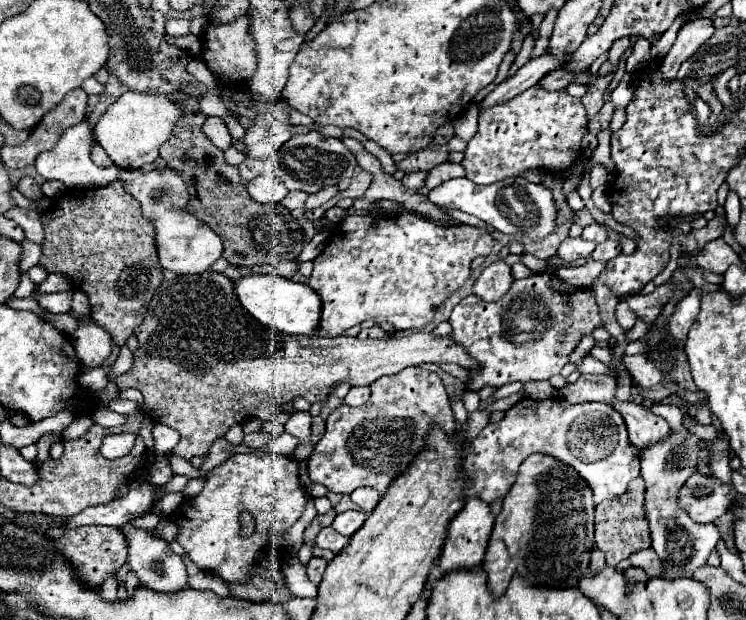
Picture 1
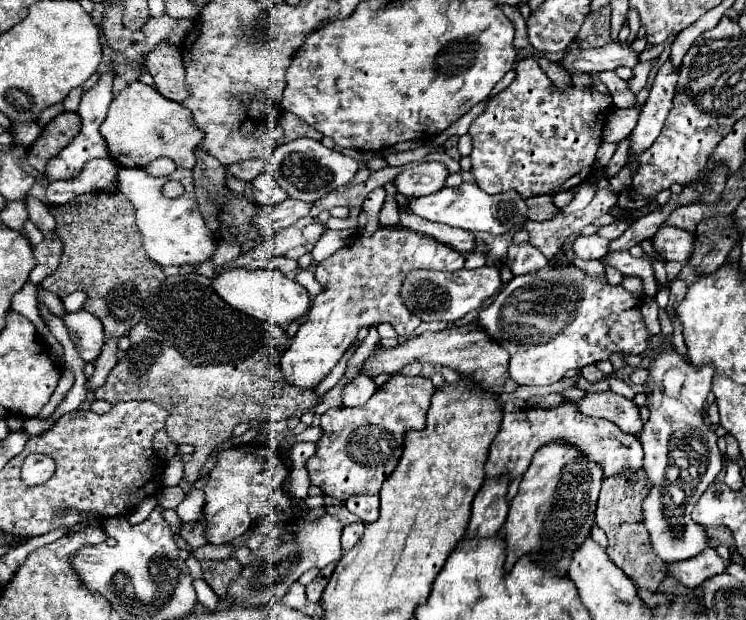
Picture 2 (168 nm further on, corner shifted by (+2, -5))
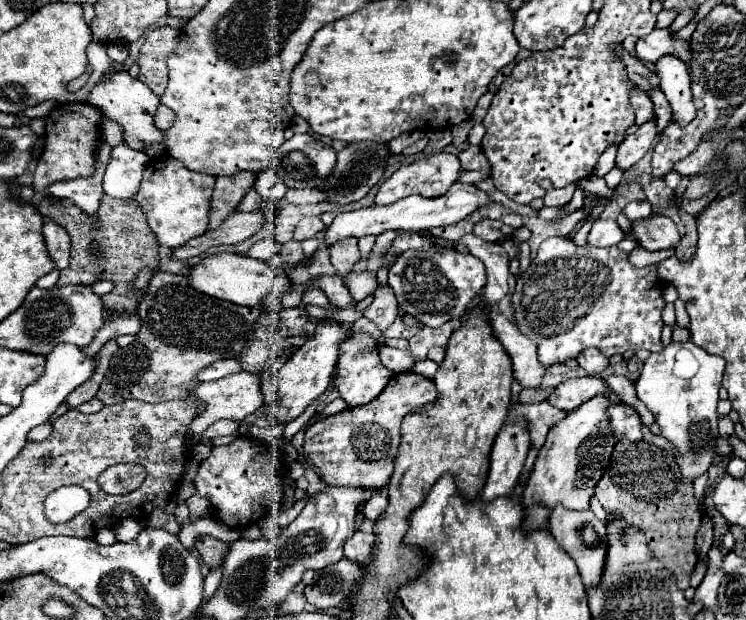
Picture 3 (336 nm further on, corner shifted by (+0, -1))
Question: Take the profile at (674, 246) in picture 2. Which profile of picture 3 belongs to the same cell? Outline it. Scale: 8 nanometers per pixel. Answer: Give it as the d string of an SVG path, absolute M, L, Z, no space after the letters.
M654 213L652 217L638 219L632 223L632 233L638 239L640 247L646 251L660 251L670 249L680 243L678 227L672 219Z

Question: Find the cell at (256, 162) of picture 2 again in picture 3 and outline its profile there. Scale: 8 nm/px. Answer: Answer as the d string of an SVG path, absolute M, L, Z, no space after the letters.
M240 173L236 177L216 177L208 229L218 229L222 221L236 211L244 195L254 185L254 177L254 173Z

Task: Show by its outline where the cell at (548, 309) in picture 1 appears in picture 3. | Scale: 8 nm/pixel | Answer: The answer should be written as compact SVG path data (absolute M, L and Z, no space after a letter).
M550 237L544 241L544 245L540 245L536 259L518 277L512 299L516 309L516 327L526 337L534 337L538 341L538 357L544 367L564 363L568 357L578 357L580 349L584 347L596 347L608 357L630 349L660 351L660 333L664 327L662 309L666 305L662 299L664 285L666 283L658 277L656 265L642 269L632 267L628 253L620 251L618 247L578 247L570 237Z

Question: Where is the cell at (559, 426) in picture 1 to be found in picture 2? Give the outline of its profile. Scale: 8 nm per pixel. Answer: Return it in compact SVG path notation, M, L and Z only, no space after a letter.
M564 401L554 409L522 409L504 415L500 431L488 451L486 481L500 477L514 481L516 477L524 475L532 455L552 441L576 447L588 461L602 467L604 479L632 475L642 467L642 445L638 437L624 435L612 421L584 415L574 401Z

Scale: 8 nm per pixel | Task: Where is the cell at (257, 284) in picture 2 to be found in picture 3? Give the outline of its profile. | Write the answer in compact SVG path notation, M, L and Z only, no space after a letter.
M216 253L202 259L188 273L188 281L190 281L190 287L194 287L204 295L230 301L236 305L246 305L246 307L258 307L262 305L266 293L272 293L272 291L286 293L286 289L290 287L286 273L282 273L280 269L272 269L264 261L246 257L246 255L236 255L236 253Z

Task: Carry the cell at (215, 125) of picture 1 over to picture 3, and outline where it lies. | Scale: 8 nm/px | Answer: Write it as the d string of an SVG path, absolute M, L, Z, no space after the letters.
M114 71L112 75L100 79L88 93L88 103L100 107L104 117L124 127L124 139L128 145L132 145L132 149L142 149L144 143L164 141L164 133L154 127L154 113L160 105L158 97L150 91L148 85L144 85L140 79L132 79L126 71Z

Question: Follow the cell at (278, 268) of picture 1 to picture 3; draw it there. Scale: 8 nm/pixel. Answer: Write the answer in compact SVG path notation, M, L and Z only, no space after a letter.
M288 241L286 245L282 245L282 247L280 247L280 255L282 255L282 261L284 261L284 263L296 265L296 263L304 257L300 241Z

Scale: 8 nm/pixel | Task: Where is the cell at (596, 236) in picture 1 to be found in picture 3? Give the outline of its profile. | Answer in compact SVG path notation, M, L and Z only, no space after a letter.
M644 199L644 201L630 201L626 207L624 207L624 213L630 221L636 221L636 219L644 219L644 217L650 217L652 213L652 205Z

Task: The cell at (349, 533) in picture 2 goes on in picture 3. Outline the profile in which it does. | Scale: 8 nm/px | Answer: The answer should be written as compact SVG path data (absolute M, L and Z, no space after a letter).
M358 531L344 545L344 557L354 561L354 563L358 563L358 565L368 565L372 561L372 555L374 555L374 545L376 545L376 537L374 535Z

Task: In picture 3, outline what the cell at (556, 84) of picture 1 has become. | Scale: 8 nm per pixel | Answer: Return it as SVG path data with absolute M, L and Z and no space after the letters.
M634 89L630 101L632 101L632 107L636 109L636 125L644 125L644 123L656 119L654 103L652 103L652 99L644 91Z

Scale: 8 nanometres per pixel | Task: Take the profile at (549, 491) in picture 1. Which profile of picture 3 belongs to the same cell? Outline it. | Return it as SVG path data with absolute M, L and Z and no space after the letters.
M606 393L596 395L582 403L578 409L570 411L566 419L562 419L550 429L524 491L522 501L526 513L524 527L528 531L548 527L548 513L556 505L564 505L576 511L582 511L590 505L594 487L604 475L604 469L616 445L616 437L612 433L610 417L606 411L608 407L610 407L608 395Z

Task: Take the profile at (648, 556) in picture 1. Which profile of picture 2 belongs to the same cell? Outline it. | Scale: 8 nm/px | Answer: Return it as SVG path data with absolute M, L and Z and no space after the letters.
M710 547L710 549L704 549L702 553L698 553L698 557L666 565L666 575L678 579L688 589L696 589L702 585L702 581L706 577L712 577L714 573L726 571L726 565L728 563L722 561L716 555L716 551Z

